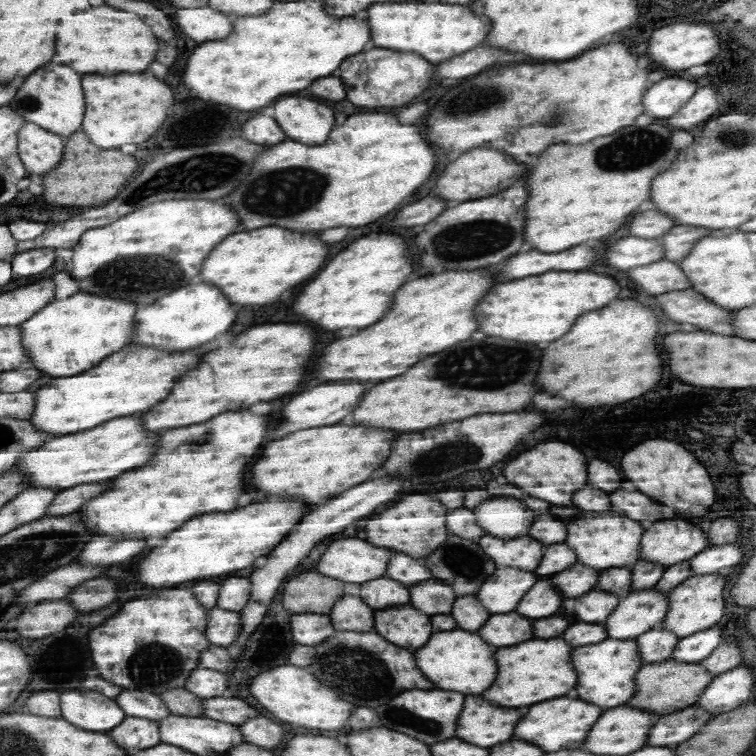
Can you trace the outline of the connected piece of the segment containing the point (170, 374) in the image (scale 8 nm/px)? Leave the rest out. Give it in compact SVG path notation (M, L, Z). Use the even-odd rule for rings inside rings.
M130 346L126 350L122 348L122 352L116 352L114 356L110 356L110 360L102 360L102 364L98 364L98 368L90 368L90 372L82 372L74 378L54 378L52 382L36 390L38 412L34 412L30 420L42 432L74 434L94 428L112 418L150 410L170 394L170 388L174 386L172 380L178 380L184 372L194 368L200 356L202 354L172 354L166 350L140 346Z

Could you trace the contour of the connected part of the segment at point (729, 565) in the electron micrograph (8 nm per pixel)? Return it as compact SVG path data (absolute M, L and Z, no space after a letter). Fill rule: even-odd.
M737 542L724 546L706 547L690 559L690 574L727 573L744 558L743 546Z

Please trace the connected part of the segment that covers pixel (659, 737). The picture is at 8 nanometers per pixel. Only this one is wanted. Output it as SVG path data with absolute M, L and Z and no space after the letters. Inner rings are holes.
M696 703L684 710L661 715L654 723L646 746L675 747L690 739L692 735L696 735L696 731L700 731L700 728L708 723L712 717L714 717L712 714L708 714L706 710L696 706Z

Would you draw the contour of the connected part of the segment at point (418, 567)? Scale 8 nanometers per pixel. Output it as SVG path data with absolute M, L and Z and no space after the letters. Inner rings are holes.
M396 552L396 554L390 556L386 574L392 580L402 580L402 584L406 584L406 586L412 586L412 584L418 584L422 580L432 578L430 570L420 560L410 558L402 552Z

